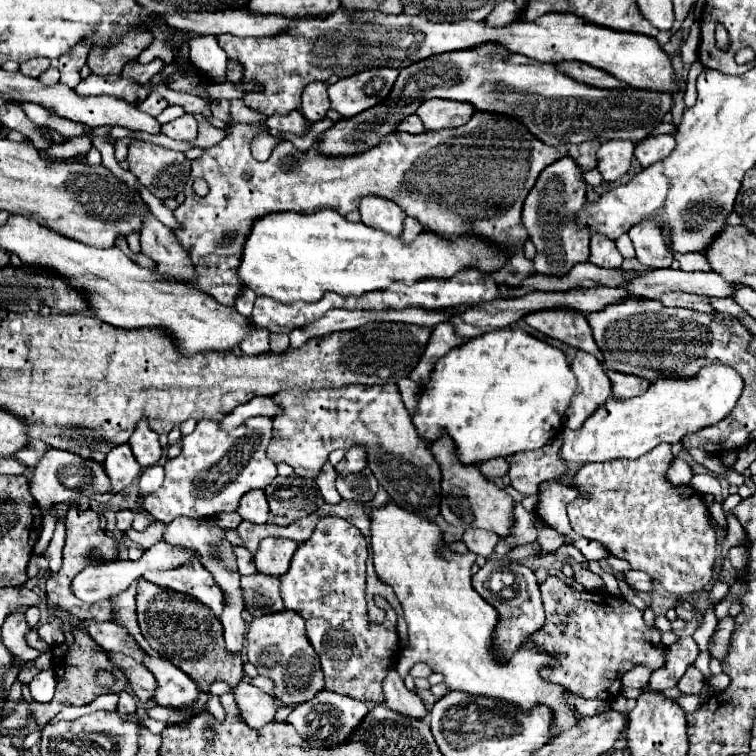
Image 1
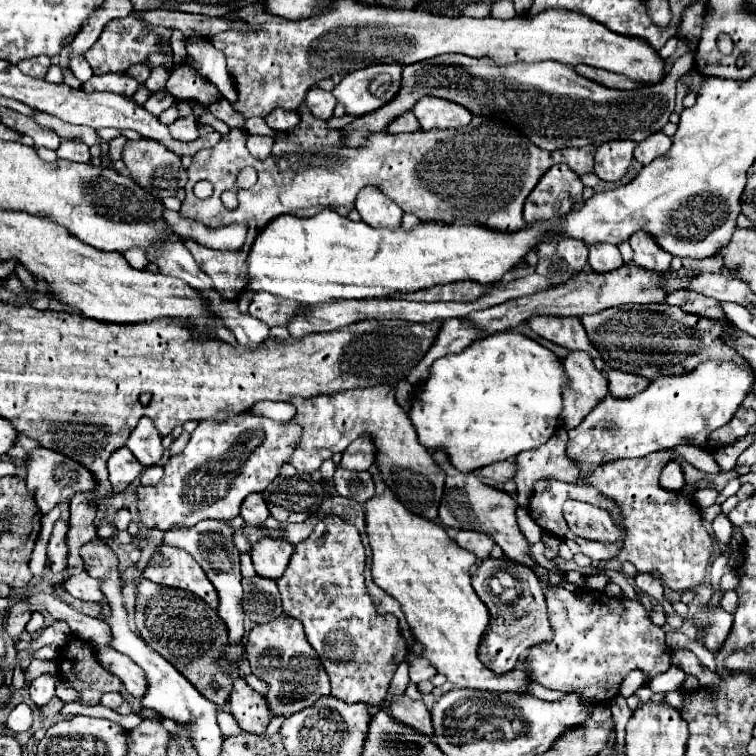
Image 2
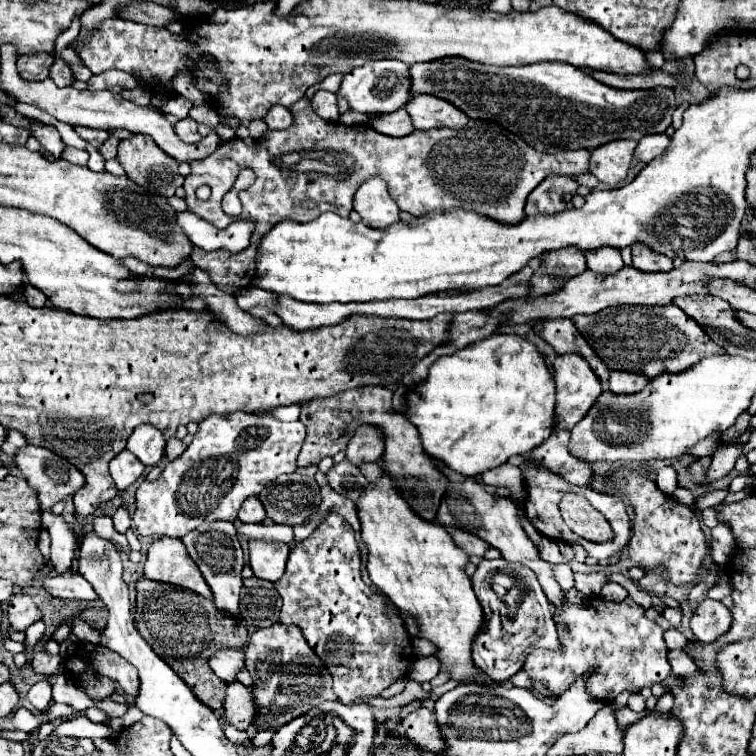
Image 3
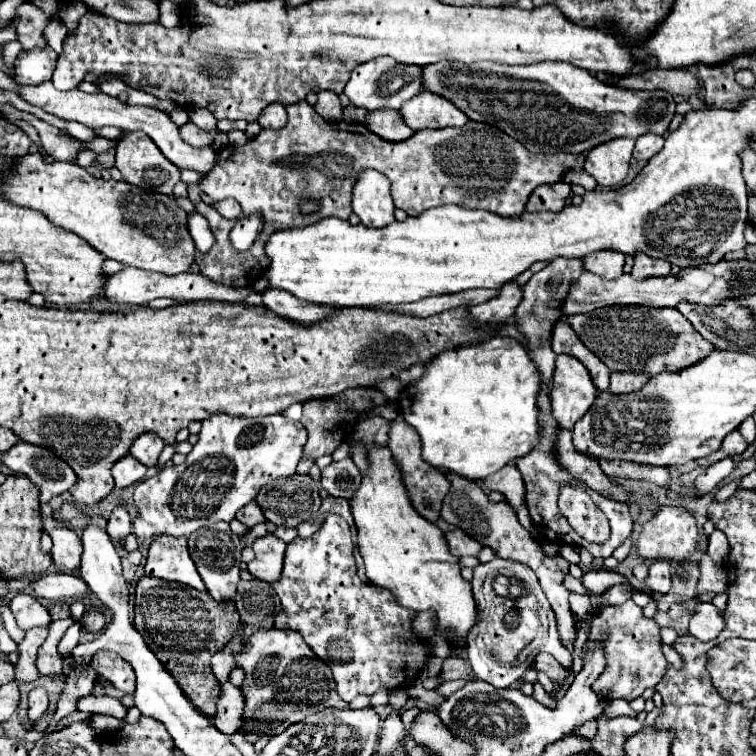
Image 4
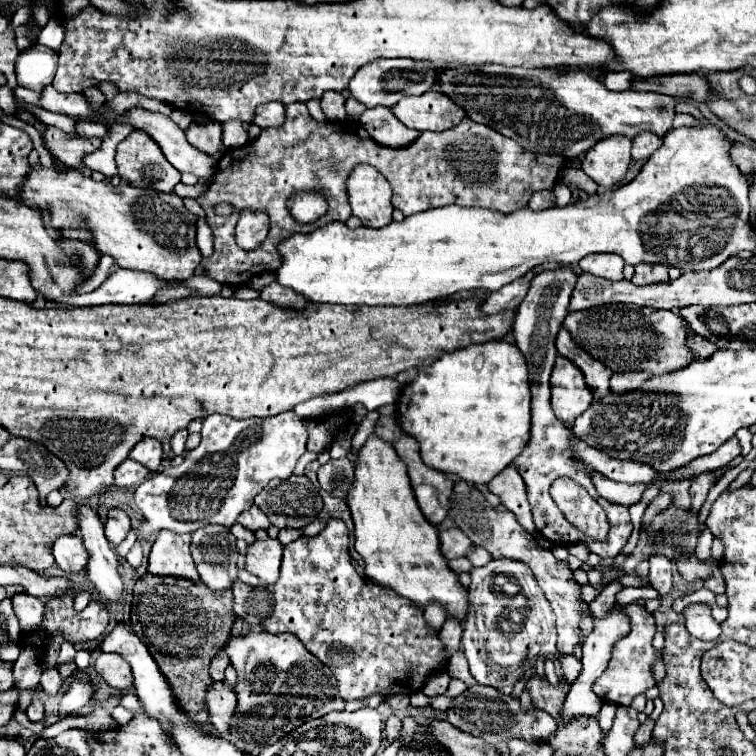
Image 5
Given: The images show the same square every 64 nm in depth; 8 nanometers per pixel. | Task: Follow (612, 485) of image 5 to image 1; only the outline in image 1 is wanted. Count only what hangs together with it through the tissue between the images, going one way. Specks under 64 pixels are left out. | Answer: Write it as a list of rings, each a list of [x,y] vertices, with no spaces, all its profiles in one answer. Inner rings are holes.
[[[552,438],[552,442],[544,444],[544,448],[530,450],[530,452],[520,452],[510,458],[510,480],[512,486],[522,494],[522,496],[534,496],[538,492],[538,484],[544,480],[560,480],[566,476],[566,462],[560,458],[560,438]]]

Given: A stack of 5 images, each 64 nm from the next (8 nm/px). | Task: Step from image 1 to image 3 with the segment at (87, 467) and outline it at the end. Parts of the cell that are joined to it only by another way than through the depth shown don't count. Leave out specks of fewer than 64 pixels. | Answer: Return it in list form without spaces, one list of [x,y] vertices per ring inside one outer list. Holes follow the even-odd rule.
[[[26,444],[16,450],[12,462],[22,472],[22,476],[28,480],[28,484],[38,492],[38,502],[40,502],[42,510],[52,508],[58,500],[64,500],[66,496],[74,494],[76,490],[80,490],[84,486],[84,476],[68,460],[60,458],[58,454],[54,454],[48,448]]]

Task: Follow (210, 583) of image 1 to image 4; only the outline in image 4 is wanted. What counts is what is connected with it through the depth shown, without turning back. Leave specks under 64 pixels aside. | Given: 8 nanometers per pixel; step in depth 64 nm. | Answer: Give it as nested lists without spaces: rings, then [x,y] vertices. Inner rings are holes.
[[[168,534],[158,536],[148,550],[146,574],[162,580],[174,580],[174,582],[192,586],[200,592],[206,592],[204,582],[188,554],[186,538],[172,538]]]

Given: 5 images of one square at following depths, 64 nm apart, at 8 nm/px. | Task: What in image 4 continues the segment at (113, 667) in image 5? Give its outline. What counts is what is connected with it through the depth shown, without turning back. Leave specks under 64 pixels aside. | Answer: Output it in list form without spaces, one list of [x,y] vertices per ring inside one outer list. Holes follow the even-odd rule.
[[[98,652],[90,666],[102,676],[106,678],[114,688],[126,692],[126,694],[134,694],[134,686],[136,686],[136,678],[134,678],[134,670],[128,662],[124,662],[116,652]]]

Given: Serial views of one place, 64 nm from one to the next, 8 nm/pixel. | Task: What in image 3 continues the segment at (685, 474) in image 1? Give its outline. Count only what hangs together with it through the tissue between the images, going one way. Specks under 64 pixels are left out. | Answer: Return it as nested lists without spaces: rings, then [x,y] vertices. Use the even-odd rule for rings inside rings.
[[[672,466],[660,468],[655,476],[655,482],[664,494],[670,496],[678,488],[678,484],[676,484],[676,470]]]

